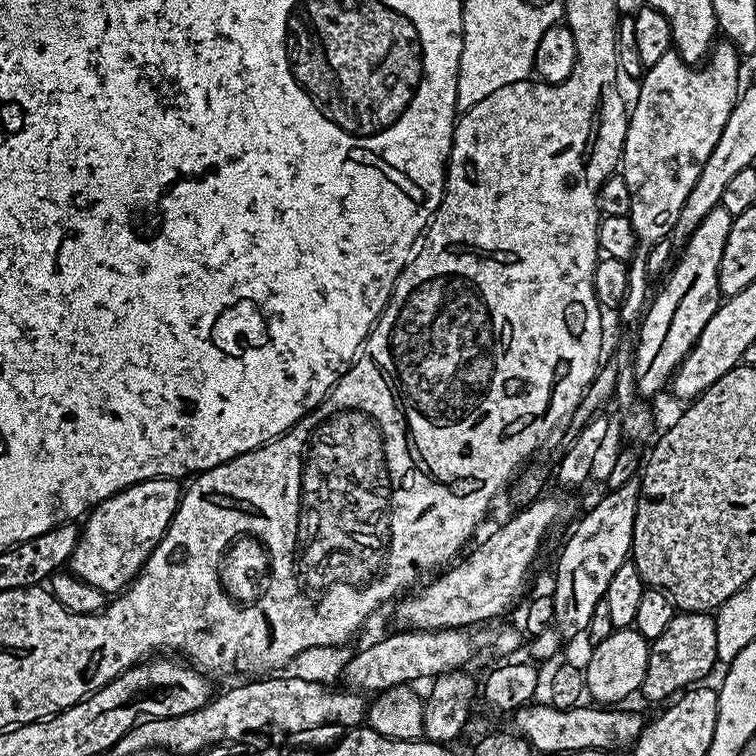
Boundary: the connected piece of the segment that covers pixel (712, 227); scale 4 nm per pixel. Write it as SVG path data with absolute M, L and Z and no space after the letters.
M725 208L710 210L710 214L698 222L690 238L683 241L684 253L681 254L680 261L678 256L671 265L664 289L657 296L655 293L651 297L638 325L640 341L634 347L632 362L636 391L641 397L652 398L655 392L660 392L663 388L665 391L669 387L676 367L696 344L698 334L702 334L702 326L710 322L720 307L722 297L718 286L718 262L722 262L722 249L726 247L726 238L730 238L733 219Z

